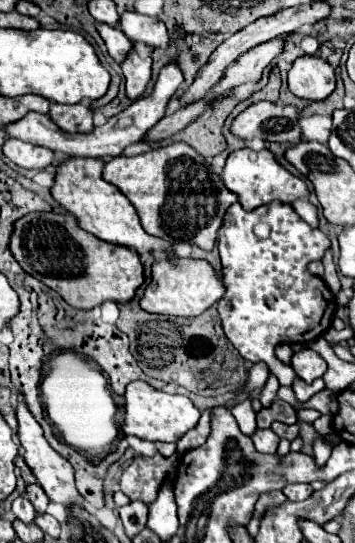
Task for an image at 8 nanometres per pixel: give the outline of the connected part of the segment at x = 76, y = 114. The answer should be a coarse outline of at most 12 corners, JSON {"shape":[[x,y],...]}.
{"shape":[[52,105],[50,119],[68,133],[92,131],[86,105]]}

